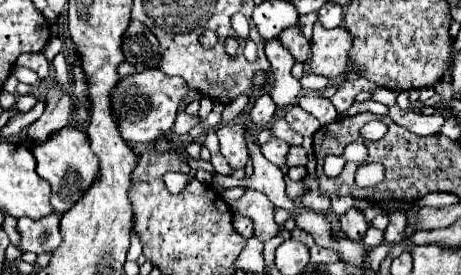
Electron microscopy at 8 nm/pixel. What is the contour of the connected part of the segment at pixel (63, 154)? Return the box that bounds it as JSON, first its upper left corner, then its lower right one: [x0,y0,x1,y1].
[18,124,98,212]

